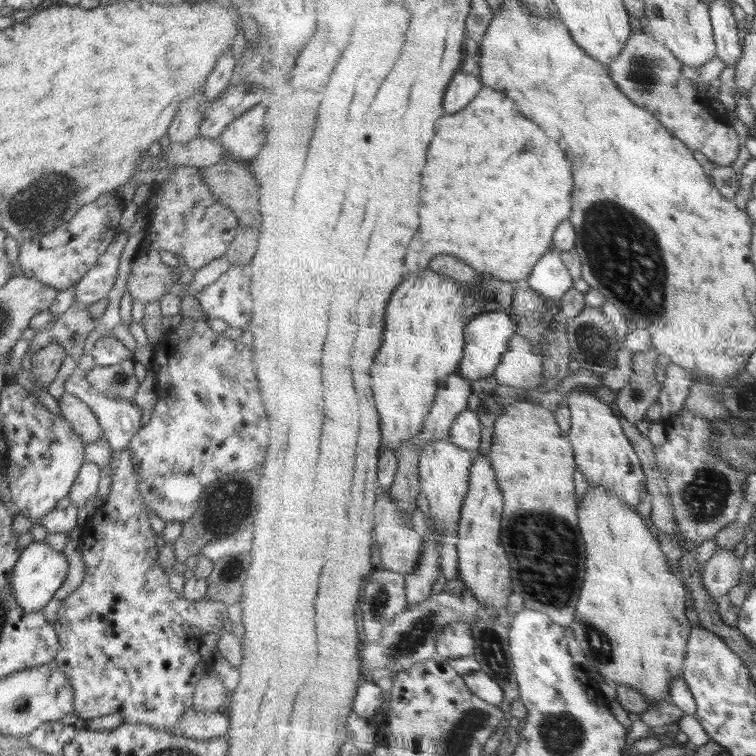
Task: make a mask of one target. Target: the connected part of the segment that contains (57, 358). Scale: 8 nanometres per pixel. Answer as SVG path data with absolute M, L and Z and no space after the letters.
M50 342L32 355L31 372L40 386L48 389L56 378L65 356L64 349L58 342Z

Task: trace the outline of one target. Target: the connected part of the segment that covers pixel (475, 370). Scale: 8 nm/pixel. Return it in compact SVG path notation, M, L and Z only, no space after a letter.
M496 311L480 313L476 319L468 324L467 328L467 354L459 368L468 380L480 380L495 374L502 363L503 356L510 349L512 337L518 334L518 322L510 311Z

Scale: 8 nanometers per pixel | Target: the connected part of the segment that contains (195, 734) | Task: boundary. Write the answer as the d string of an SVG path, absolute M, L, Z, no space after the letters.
M190 706L190 710L186 710L186 714L182 716L182 720L178 722L172 732L181 729L181 734L196 740L208 740L214 738L226 737L229 732L230 719L228 714L218 711L200 712L194 710L194 706Z

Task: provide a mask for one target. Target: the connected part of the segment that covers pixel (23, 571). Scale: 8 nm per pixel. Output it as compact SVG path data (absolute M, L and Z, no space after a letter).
M34 541L27 548L22 549L8 577L10 588L12 588L12 598L24 613L43 611L48 602L54 598L54 592L60 588L67 573L68 562L62 553L56 552L44 542Z

